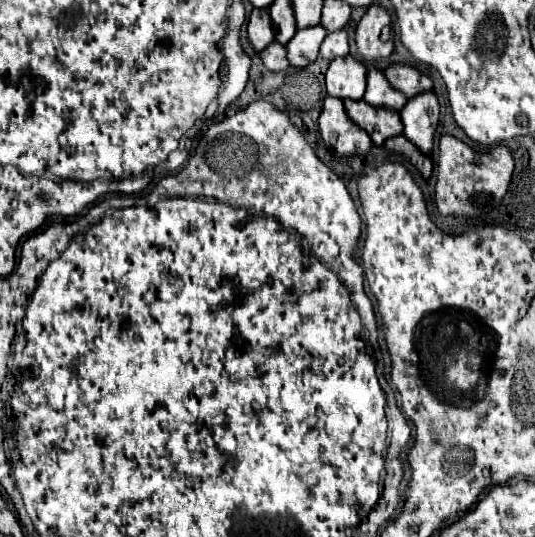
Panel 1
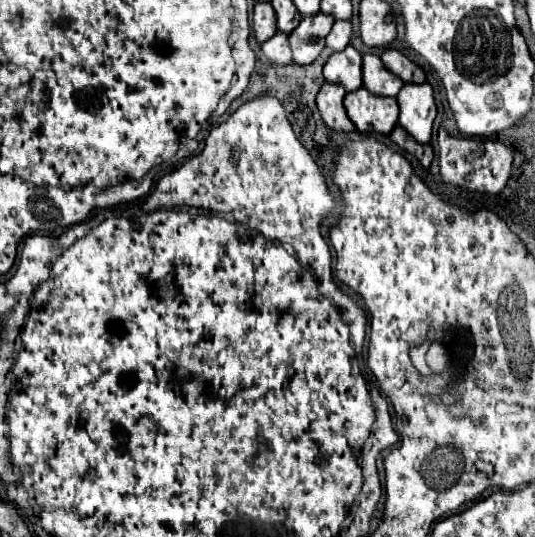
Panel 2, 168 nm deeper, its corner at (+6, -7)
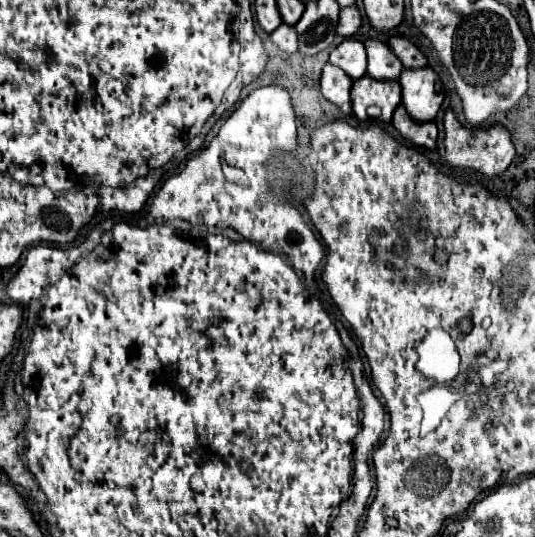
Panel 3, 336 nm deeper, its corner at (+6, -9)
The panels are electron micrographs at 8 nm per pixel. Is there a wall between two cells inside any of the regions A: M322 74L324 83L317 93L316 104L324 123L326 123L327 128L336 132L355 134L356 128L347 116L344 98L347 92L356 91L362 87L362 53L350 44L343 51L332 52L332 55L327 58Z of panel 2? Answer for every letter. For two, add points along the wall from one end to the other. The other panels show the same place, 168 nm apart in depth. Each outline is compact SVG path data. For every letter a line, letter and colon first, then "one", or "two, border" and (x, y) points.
A: two, border (324, 80), (337, 82), (347, 91)

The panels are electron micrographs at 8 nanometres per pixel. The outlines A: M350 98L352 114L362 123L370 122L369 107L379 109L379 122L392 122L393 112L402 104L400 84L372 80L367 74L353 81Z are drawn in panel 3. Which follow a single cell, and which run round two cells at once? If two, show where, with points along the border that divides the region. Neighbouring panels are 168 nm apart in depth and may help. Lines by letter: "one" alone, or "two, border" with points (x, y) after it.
A: one

